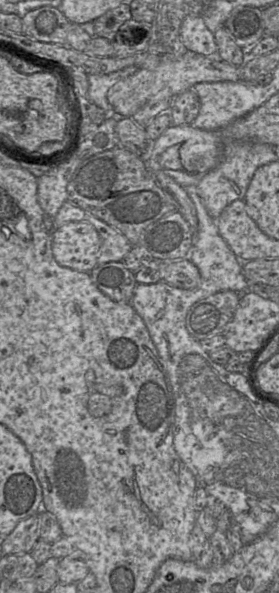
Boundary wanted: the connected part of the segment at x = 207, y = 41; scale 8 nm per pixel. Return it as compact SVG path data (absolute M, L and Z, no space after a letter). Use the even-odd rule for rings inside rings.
M187 16L180 26L180 37L187 50L205 56L216 56L218 47L202 16Z

